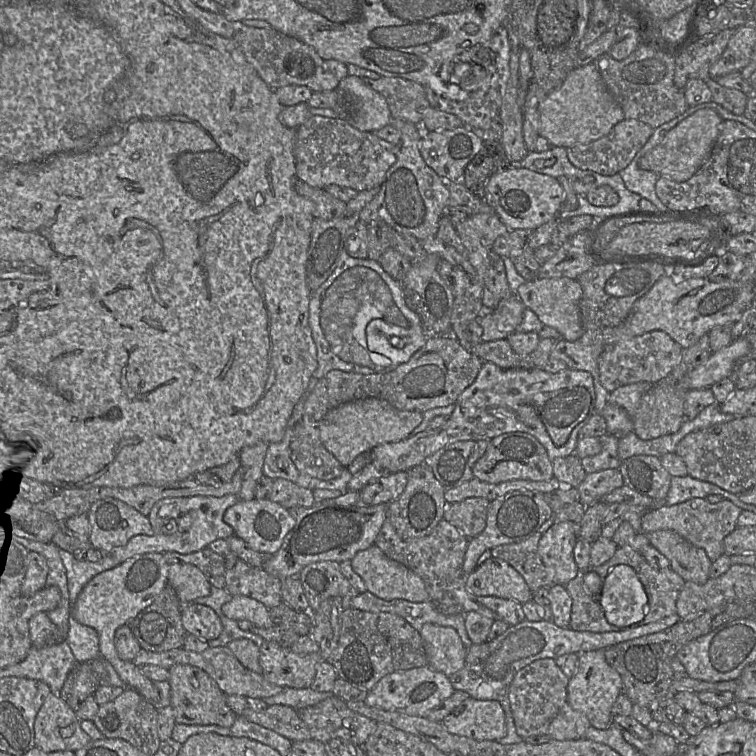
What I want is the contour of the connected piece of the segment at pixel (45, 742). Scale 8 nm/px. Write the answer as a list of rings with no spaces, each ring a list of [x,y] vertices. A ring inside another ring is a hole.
[[[51,693],[34,721],[35,746],[44,752],[77,751],[93,739],[80,727],[80,720],[59,694]],[[69,725],[74,726],[70,738],[62,738],[60,729]]]

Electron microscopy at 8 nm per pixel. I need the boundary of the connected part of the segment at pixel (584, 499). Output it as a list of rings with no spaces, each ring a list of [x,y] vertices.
[[[609,468],[589,473],[577,487],[579,501],[589,506],[623,485],[623,478],[618,469]]]

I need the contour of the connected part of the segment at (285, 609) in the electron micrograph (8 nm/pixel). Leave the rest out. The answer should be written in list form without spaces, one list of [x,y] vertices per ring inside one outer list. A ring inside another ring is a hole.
[[[285,602],[269,608],[273,622],[270,628],[252,625],[251,633],[261,636],[265,641],[276,642],[284,648],[290,646],[302,636],[310,635],[312,629],[312,614],[296,611]]]

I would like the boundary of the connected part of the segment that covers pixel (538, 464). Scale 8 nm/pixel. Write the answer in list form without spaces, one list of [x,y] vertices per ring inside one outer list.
[[[508,432],[492,438],[483,456],[472,467],[475,478],[497,484],[508,480],[547,481],[554,477],[545,447],[531,434]]]

